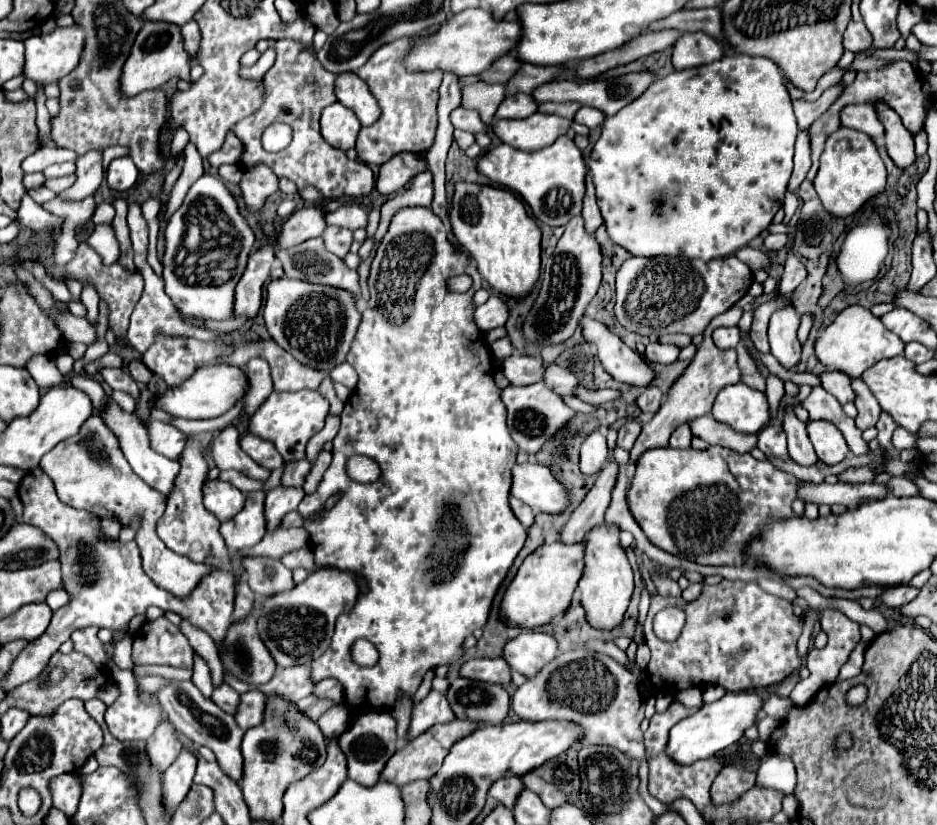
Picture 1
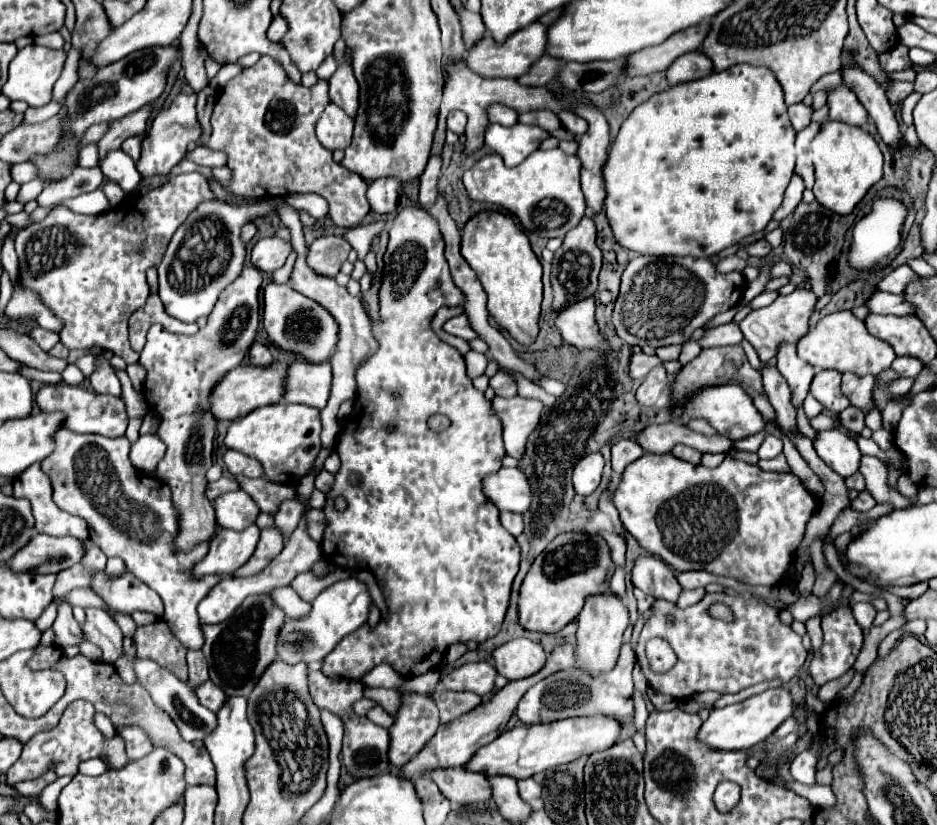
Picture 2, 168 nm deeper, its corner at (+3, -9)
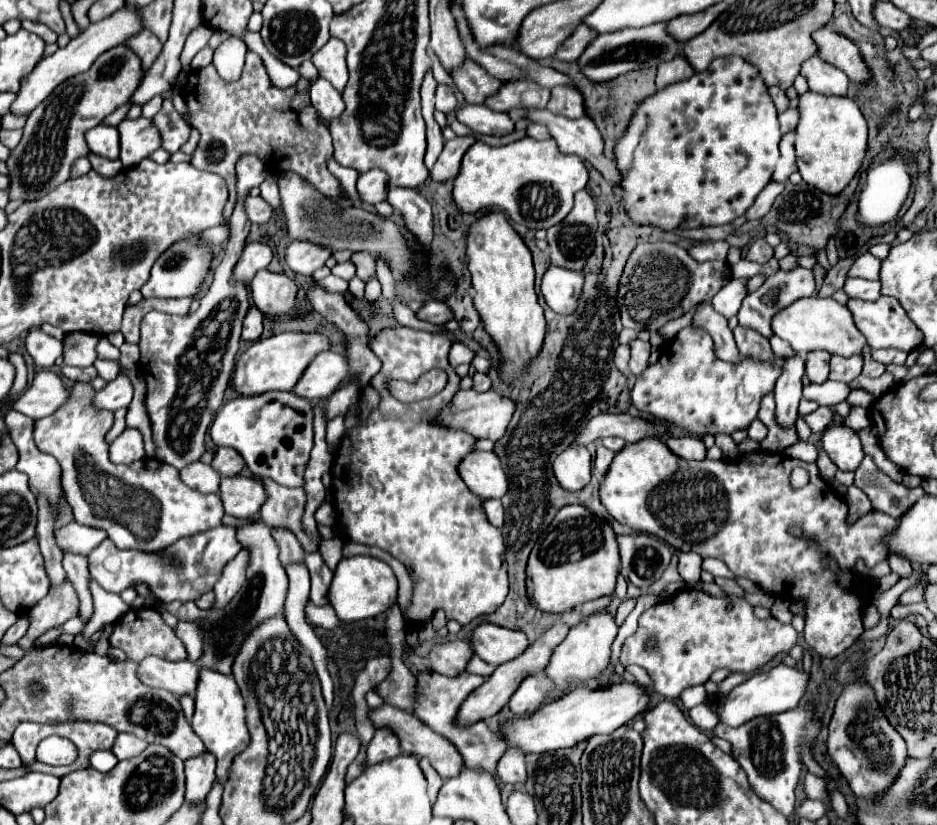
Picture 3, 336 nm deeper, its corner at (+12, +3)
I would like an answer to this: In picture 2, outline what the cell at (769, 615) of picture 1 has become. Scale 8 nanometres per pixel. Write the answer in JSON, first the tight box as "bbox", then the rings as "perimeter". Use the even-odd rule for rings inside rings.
{"bbox":[637,596,807,700],"perimeter":[[[707,596],[691,606],[691,608],[677,608],[673,602],[665,602],[665,600],[657,600],[655,606],[653,606],[653,616],[645,622],[645,628],[639,636],[639,642],[637,642],[637,664],[641,668],[641,672],[645,674],[647,682],[651,688],[663,692],[663,694],[669,694],[677,700],[681,698],[689,698],[693,694],[699,694],[699,692],[705,692],[705,690],[717,690],[721,694],[737,694],[739,690],[743,688],[749,688],[753,684],[759,684],[763,680],[771,680],[771,678],[781,678],[783,682],[789,682],[797,672],[799,668],[803,666],[805,658],[807,658],[807,650],[803,648],[801,644],[801,636],[795,634],[791,630],[791,626],[785,626],[781,624],[779,620],[779,612],[755,598],[749,598],[749,596],[735,596],[729,600],[729,606],[735,614],[735,622],[727,624],[723,620],[717,620],[713,616],[707,616]],[[667,614],[673,616],[673,620],[669,622],[667,620]],[[671,632],[673,632],[673,638],[671,638]],[[651,636],[661,636],[665,640],[669,640],[671,648],[675,650],[677,654],[677,664],[665,672],[665,674],[653,674],[651,668],[649,668],[649,662],[647,662],[647,656],[645,656],[645,642],[651,638]]]}

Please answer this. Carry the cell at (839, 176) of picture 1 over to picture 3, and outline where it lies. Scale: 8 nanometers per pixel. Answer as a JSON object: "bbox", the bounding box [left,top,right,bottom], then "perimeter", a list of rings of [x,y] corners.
{"bbox":[796,92,868,194],"perimeter":[[[806,92],[800,96],[800,122],[796,126],[796,164],[802,180],[828,192],[840,194],[860,170],[868,152],[868,126],[852,98]]]}

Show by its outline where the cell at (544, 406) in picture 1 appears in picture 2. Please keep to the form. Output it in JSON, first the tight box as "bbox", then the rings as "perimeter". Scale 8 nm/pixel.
{"bbox":[491,396,543,460],"perimeter":[[[495,396],[491,400],[491,408],[503,424],[505,452],[515,460],[519,460],[525,448],[525,440],[529,438],[529,432],[537,428],[537,420],[541,416],[543,404],[539,400],[529,400],[521,396],[513,396],[513,398]]]}

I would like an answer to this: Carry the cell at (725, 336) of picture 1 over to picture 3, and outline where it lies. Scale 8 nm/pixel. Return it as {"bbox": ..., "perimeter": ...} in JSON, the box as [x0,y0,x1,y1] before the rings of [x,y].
{"bbox":[712,278,746,318],"perimeter":[[[732,278],[714,298],[712,298],[712,306],[716,308],[716,312],[720,312],[724,318],[732,318],[736,316],[736,312],[740,310],[740,304],[746,296],[746,290],[744,290],[744,284],[746,280],[736,280]]]}

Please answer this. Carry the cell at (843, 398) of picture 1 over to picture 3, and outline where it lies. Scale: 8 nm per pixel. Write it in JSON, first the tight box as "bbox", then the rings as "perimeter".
{"bbox":[806,350,830,384],"perimeter":[[[824,350],[808,352],[806,356],[806,376],[812,384],[824,384],[828,380],[828,362],[830,354]]]}

